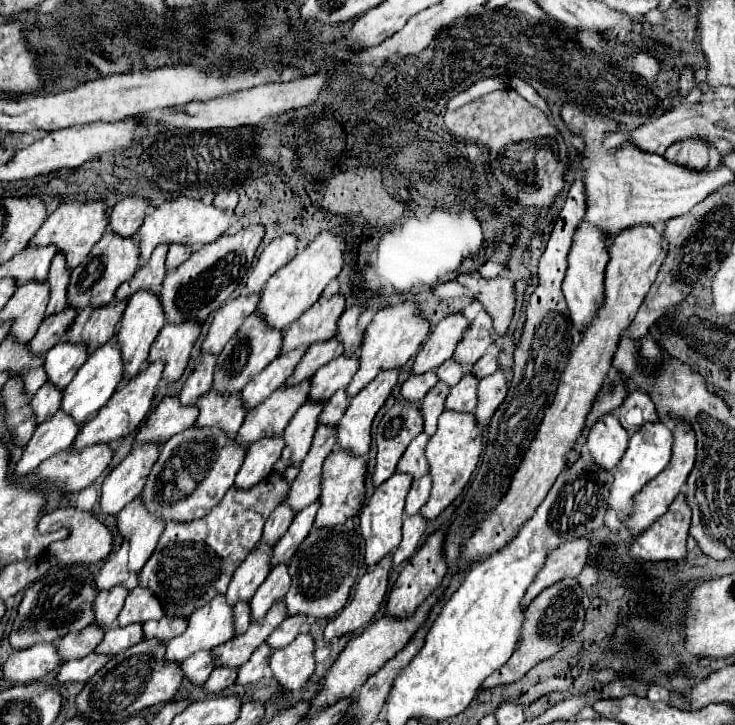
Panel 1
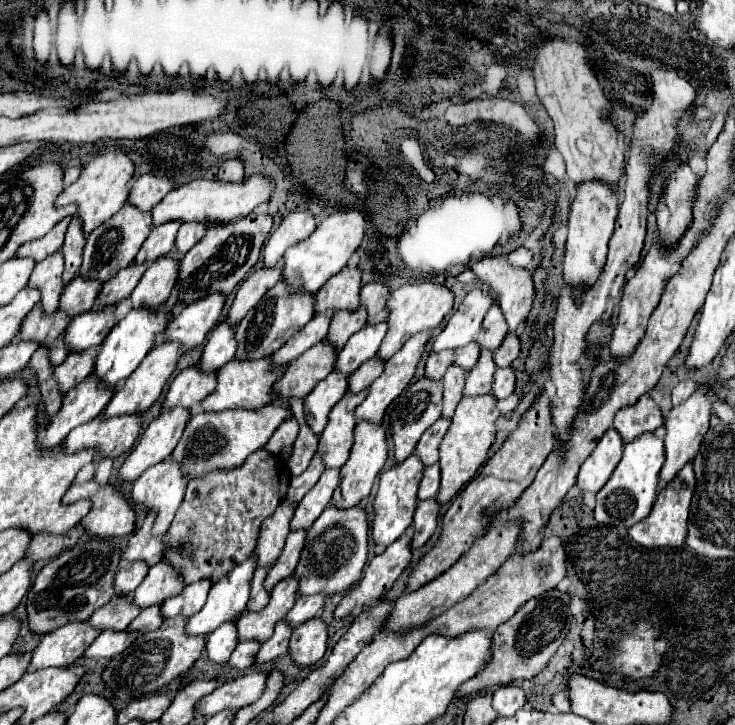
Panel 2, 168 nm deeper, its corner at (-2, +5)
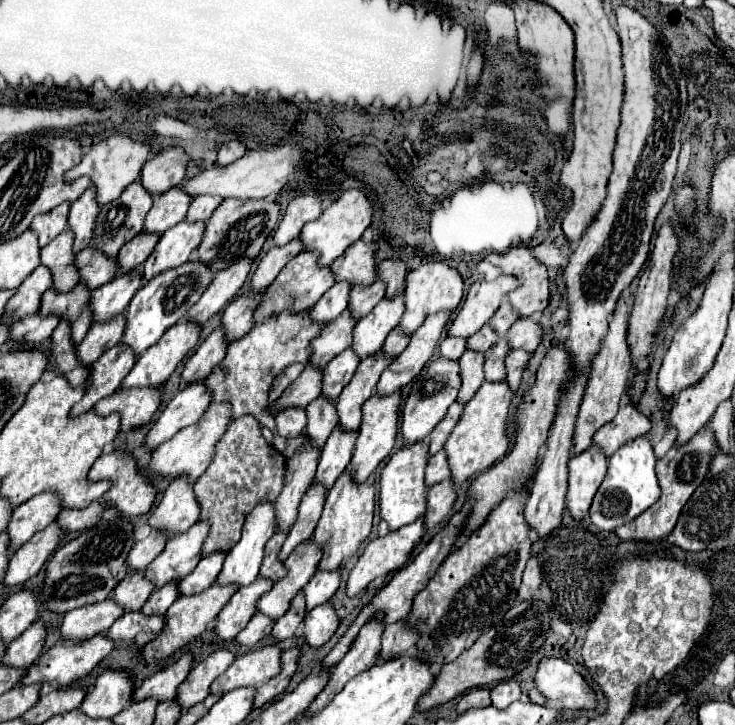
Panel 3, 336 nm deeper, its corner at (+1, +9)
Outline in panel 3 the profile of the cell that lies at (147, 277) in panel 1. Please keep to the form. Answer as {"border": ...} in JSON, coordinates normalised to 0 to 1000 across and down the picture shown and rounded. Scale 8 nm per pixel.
{"border":[[[245,257],[226,262],[220,270],[210,276],[210,284],[199,298],[196,317],[223,323],[229,314],[234,314],[237,309],[253,301],[259,279],[261,279],[261,270],[248,265]]]}

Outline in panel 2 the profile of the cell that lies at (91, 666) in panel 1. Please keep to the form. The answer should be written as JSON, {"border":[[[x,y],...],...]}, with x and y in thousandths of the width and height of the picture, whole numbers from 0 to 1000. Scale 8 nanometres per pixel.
{"border":[[[143,869],[132,877],[132,883],[116,897],[116,908],[151,908],[162,899],[167,899],[181,883],[186,880],[186,872],[151,872],[151,869]]]}

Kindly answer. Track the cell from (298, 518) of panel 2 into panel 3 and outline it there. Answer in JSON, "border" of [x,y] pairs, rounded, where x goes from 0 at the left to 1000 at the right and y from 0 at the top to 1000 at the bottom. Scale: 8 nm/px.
{"border":[[[460,588],[454,590],[454,596],[446,601],[438,618],[438,632],[433,637],[433,651],[427,659],[430,665],[438,665],[444,673],[449,673],[457,665],[457,659],[476,640],[484,601],[484,596],[465,596],[465,590]]]}

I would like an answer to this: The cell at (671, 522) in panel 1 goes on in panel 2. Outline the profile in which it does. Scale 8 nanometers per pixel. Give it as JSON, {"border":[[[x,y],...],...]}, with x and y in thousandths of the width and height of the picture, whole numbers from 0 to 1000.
{"border":[[[937,637],[921,657],[918,662],[913,662],[897,681],[894,690],[888,695],[888,706],[883,706],[883,712],[878,717],[872,717],[872,723],[864,723],[861,728],[856,728],[856,739],[880,756],[927,756],[932,750],[932,739],[935,739],[935,712],[937,712],[937,695],[940,695],[940,684],[946,676],[946,654],[943,654],[943,640]]]}

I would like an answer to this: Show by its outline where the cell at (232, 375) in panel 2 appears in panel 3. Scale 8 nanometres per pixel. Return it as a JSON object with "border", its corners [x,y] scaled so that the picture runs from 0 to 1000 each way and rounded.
{"border":[[[384,430],[384,436],[373,436],[373,441],[362,441],[362,447],[348,447],[335,463],[318,469],[307,494],[280,521],[280,532],[288,538],[291,554],[313,554],[318,577],[343,571],[356,579],[356,585],[370,593],[371,615],[382,625],[390,615],[390,607],[377,597],[373,574],[365,563],[365,541],[373,527],[373,513],[384,513],[400,499],[416,502],[422,497],[422,472],[433,458],[438,458],[438,452],[433,452],[433,447],[422,447],[422,441],[416,441],[416,430],[408,430],[405,436]]]}

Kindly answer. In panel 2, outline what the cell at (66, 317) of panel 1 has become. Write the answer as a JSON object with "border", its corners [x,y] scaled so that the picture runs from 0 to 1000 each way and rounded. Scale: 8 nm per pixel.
{"border":[[[102,381],[83,406],[80,428],[86,433],[91,433],[94,439],[107,436],[129,422],[129,411],[132,411],[135,400],[137,400],[135,386],[113,386],[113,383]]]}

